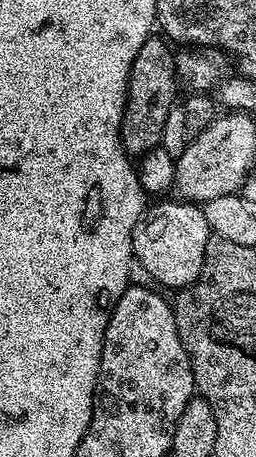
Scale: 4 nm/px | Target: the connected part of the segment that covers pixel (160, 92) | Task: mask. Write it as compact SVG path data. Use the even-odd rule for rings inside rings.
M150 36L144 47L136 51L136 59L130 68L130 78L126 84L126 102L122 106L121 130L122 148L134 159L143 157L148 151L161 146L164 119L168 119L168 111L179 100L180 82L174 71L176 53L169 47L171 48L161 36Z

